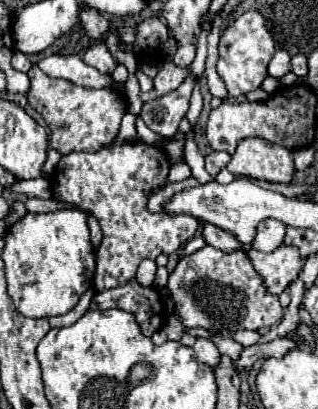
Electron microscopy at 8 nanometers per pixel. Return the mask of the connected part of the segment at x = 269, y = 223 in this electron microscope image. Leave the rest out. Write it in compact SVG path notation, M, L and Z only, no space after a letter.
M265 219L259 223L257 227L257 235L255 235L255 243L253 247L263 251L263 253L271 253L277 247L283 245L283 237L285 237L285 229L287 225L281 221L273 221L273 219Z

